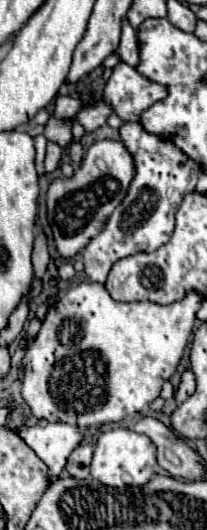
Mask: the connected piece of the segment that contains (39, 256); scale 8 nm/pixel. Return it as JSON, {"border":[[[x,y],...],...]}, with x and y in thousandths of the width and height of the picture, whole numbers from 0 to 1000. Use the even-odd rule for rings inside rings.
{"border":[[[184,423],[184,445],[174,445],[174,457],[164,457],[164,479],[155,479],[155,498],[164,498],[164,521],[203,525],[213,513],[222,513],[222,502],[242,494],[242,483],[232,483],[232,460],[222,460],[222,442],[213,449],[193,449],[193,423]]]}

